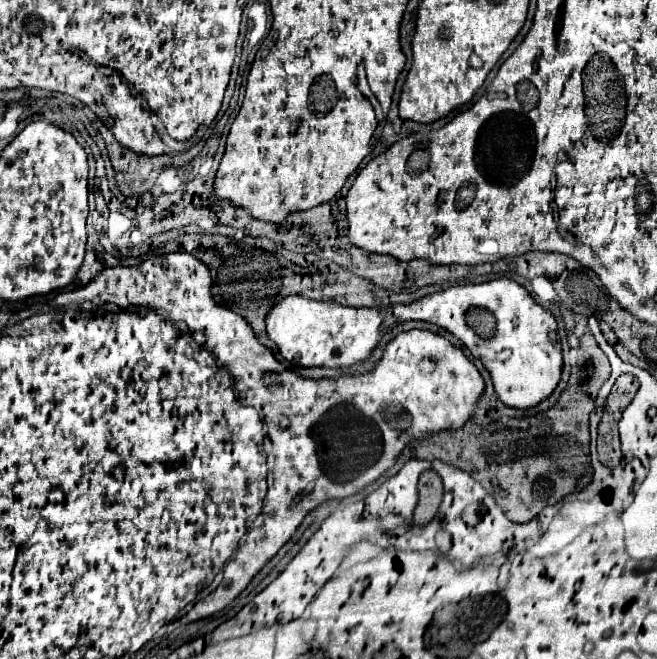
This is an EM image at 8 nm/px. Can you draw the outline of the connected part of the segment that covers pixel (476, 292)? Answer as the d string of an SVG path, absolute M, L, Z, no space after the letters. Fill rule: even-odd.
M500 278L484 284L452 286L444 292L424 296L414 304L418 308L416 320L426 320L446 328L458 340L462 340L468 350L470 346L474 346L474 356L480 358L482 364L488 368L494 390L506 406L526 410L538 406L542 400L552 396L554 388L560 382L564 366L562 344L556 332L558 322L550 310L536 304L536 300L524 286L510 278ZM486 310L496 318L496 330L490 338L482 338L478 334L478 338L470 342L470 330L476 330L476 326L472 326L468 318L470 314Z

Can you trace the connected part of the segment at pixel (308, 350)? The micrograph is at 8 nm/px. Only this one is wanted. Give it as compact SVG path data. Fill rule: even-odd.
M288 296L270 310L266 318L266 332L292 366L348 368L370 358L372 350L380 342L380 324L382 314L374 308L350 308L336 302Z

